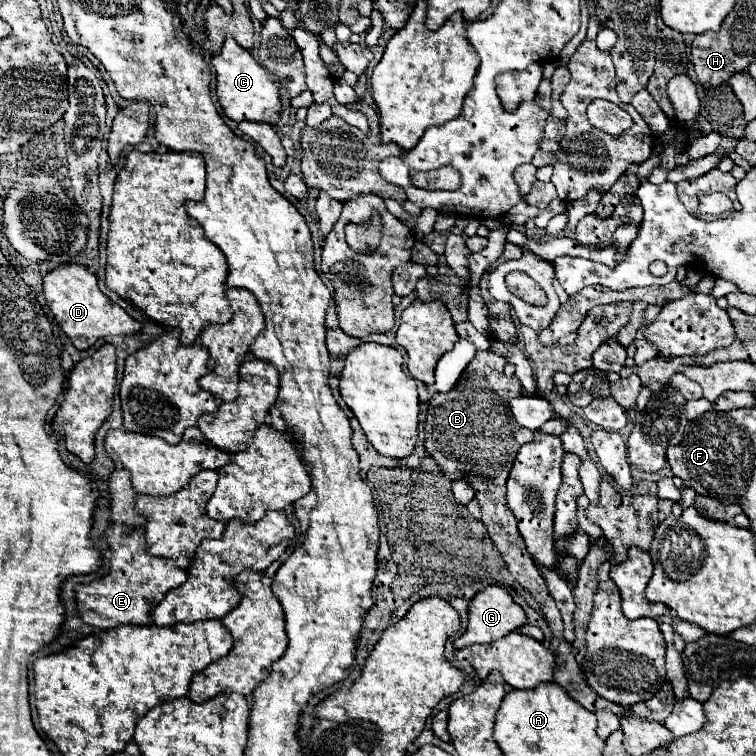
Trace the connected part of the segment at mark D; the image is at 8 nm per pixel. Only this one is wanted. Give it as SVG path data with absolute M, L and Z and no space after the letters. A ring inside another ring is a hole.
M65 264L43 276L43 294L55 316L55 322L71 338L73 346L79 350L91 348L99 338L109 334L133 334L139 332L141 324L135 322L119 304L111 302L97 284L95 274L91 274L81 264Z

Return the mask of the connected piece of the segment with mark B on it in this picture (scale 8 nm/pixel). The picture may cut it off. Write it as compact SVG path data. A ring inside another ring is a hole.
M493 350L477 352L477 358L465 368L461 374L461 380L457 382L457 388L453 392L437 392L429 402L427 402L427 412L423 418L425 424L425 450L427 454L435 460L435 464L449 476L449 482L455 480L465 480L467 484L473 486L475 496L481 504L481 514L483 514L483 524L487 526L487 532L491 540L497 544L503 560L507 562L509 572L513 578L531 592L531 596L539 602L541 612L545 614L545 620L553 632L553 640L549 650L555 654L557 666L555 666L555 680L567 688L567 692L587 710L597 712L601 708L615 712L617 716L625 714L625 706L613 704L607 700L601 700L593 688L587 686L587 680L579 668L579 664L573 658L571 644L563 640L563 620L559 614L559 608L555 606L555 600L549 596L549 590L545 588L545 580L541 580L541 574L537 566L533 564L525 544L521 542L519 530L517 530L517 520L509 512L507 506L507 490L505 482L511 472L511 464L515 460L517 448L523 442L533 440L535 432L529 428L521 428L513 416L509 416L509 406L507 402L513 396L523 396L523 386L517 378L507 378L503 374L507 360Z

